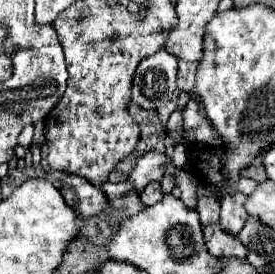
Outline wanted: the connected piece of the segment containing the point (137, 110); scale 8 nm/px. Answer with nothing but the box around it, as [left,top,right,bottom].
[127,103,165,159]

